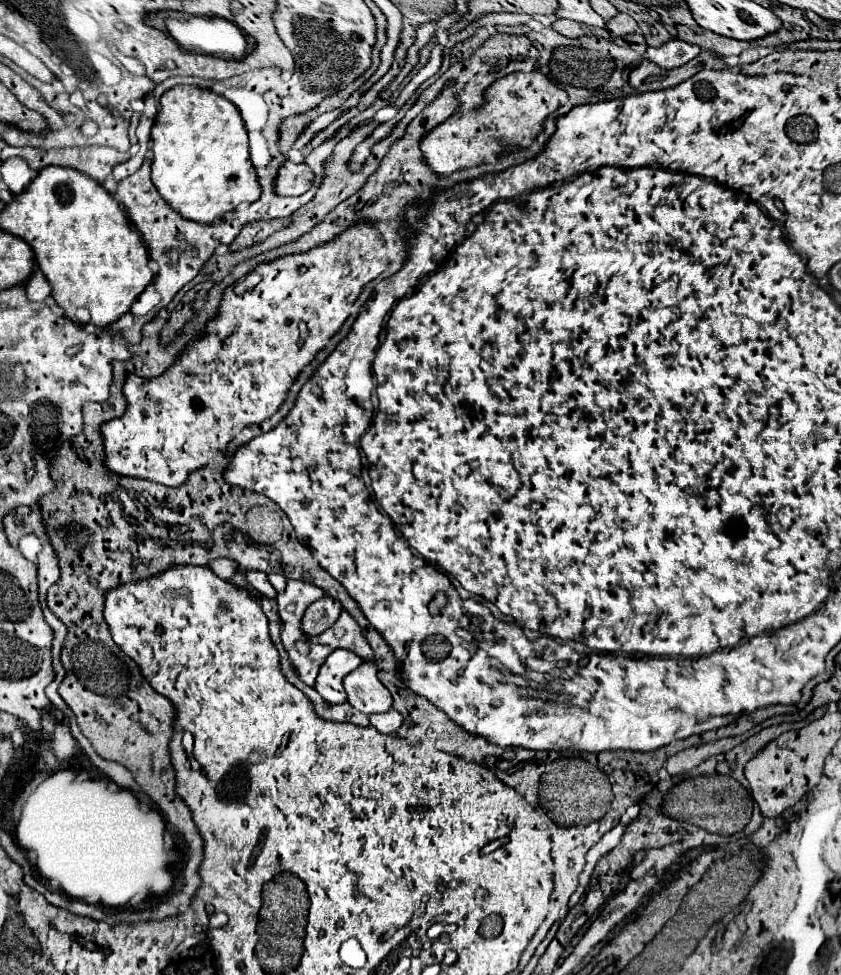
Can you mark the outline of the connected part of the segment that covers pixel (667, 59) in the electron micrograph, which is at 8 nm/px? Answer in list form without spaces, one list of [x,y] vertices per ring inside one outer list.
[[[672,40],[672,42],[666,42],[658,48],[648,48],[646,50],[646,58],[650,62],[666,68],[666,70],[678,68],[678,66],[690,62],[698,54],[700,54],[698,46],[688,44],[688,42],[680,42],[680,40]]]

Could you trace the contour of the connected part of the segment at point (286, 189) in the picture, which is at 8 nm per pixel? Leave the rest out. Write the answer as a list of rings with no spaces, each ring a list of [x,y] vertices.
[[[286,162],[276,174],[272,190],[276,196],[300,196],[310,188],[310,180],[312,172],[306,164]]]

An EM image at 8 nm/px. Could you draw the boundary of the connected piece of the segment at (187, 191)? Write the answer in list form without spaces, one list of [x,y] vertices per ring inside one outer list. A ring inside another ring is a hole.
[[[174,86],[166,90],[160,98],[160,110],[154,118],[152,130],[152,180],[160,196],[174,208],[180,216],[196,222],[210,224],[222,218],[226,212],[234,210],[240,202],[254,202],[260,196],[260,186],[256,182],[256,172],[248,156],[248,136],[242,124],[240,112],[226,98],[202,90],[196,86]]]

